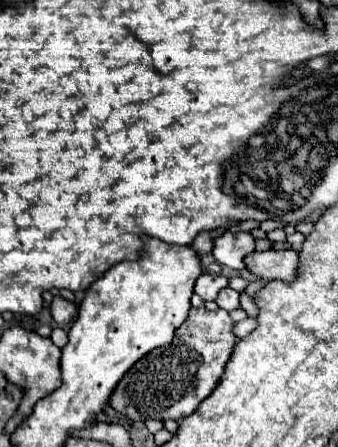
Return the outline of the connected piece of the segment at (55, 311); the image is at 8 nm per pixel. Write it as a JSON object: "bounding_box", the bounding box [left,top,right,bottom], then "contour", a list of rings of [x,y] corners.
{"bounding_box":[51,295,77,327],"contour":[[[57,295],[51,303],[51,315],[59,327],[69,327],[73,319],[77,317],[77,303],[67,301],[61,295]]]}

